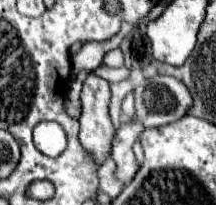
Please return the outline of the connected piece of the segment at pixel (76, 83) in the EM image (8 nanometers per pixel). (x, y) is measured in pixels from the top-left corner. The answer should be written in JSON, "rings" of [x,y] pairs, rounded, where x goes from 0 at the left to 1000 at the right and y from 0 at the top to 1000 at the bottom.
{"rings":[[[375,346],[319,415],[319,454],[310,454],[310,483],[301,483],[301,541],[319,571],[338,580],[366,580],[375,571],[375,424],[384,424],[384,395],[394,395],[394,346]]]}

